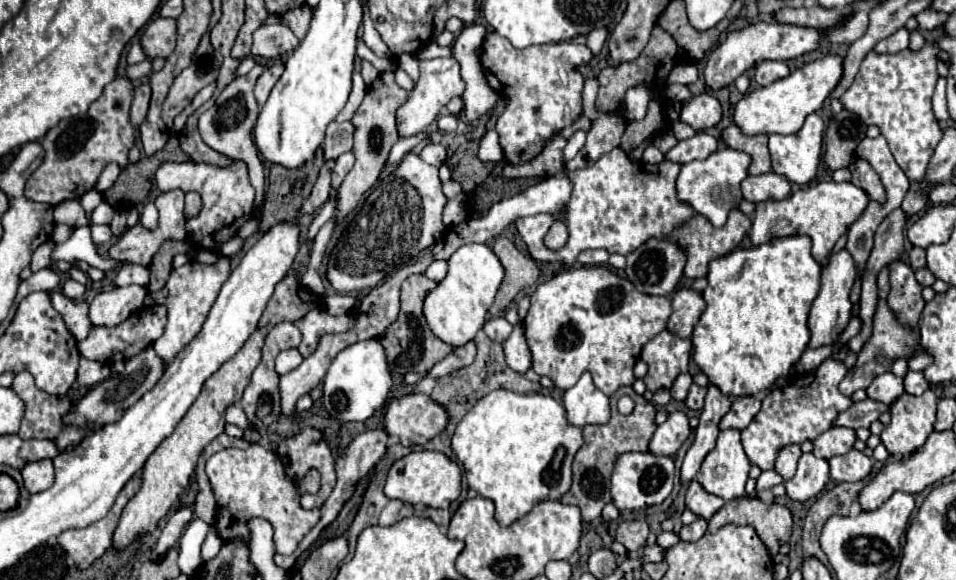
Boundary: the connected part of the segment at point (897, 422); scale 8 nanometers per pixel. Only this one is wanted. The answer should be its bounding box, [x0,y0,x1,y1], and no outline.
[880,389,938,455]

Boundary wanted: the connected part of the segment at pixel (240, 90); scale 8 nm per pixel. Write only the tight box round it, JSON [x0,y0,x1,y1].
[200,65,264,213]

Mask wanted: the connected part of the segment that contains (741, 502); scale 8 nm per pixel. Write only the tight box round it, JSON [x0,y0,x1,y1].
[708,495,792,555]

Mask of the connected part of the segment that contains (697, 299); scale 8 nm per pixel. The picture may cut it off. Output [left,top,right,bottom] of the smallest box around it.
[668,289,706,337]

